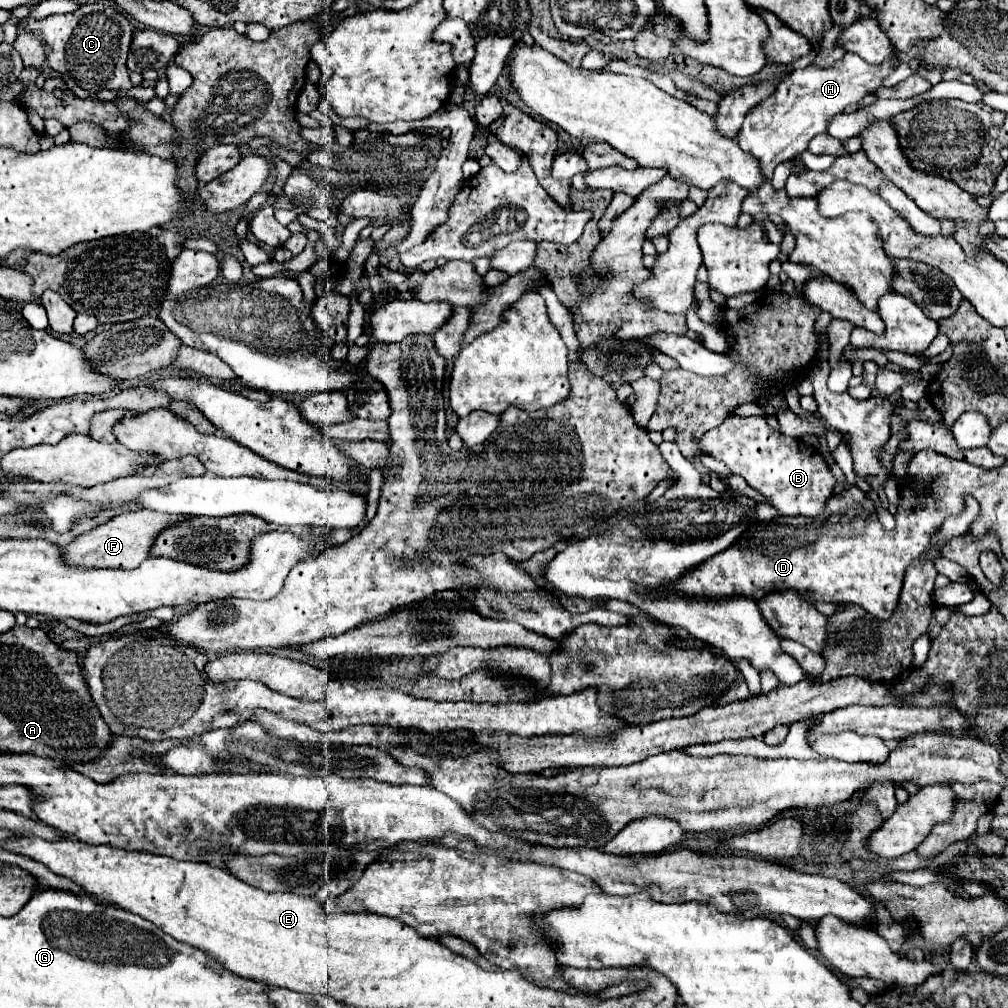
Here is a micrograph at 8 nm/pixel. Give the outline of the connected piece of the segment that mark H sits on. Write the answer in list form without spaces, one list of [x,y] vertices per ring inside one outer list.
[[[846,53],[828,69],[820,69],[814,65],[806,69],[796,69],[780,81],[780,85],[768,99],[746,113],[736,141],[740,149],[752,153],[760,161],[760,171],[764,173],[764,177],[772,179],[772,171],[776,165],[788,159],[796,159],[814,135],[826,131],[828,121],[832,121],[836,113],[844,113],[848,105],[856,105],[862,101],[862,97],[874,93],[882,85],[882,79],[886,79],[896,67],[898,61],[868,65],[862,57]]]

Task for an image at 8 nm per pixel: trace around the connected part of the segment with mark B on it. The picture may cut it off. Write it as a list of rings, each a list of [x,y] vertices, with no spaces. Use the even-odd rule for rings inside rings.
[[[734,417],[704,433],[700,447],[706,455],[722,461],[732,475],[746,479],[780,515],[816,517],[832,495],[836,479],[818,449],[808,449],[802,439],[788,439],[768,427],[766,417]]]

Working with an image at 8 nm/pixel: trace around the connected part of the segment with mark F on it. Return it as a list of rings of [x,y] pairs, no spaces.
[[[128,511],[122,515],[112,517],[108,523],[82,533],[76,537],[68,549],[64,549],[64,557],[68,557],[68,563],[80,565],[80,567],[118,567],[118,569],[134,569],[144,561],[158,537],[160,531],[178,525],[178,521],[186,519],[184,515],[166,515],[156,511]]]

